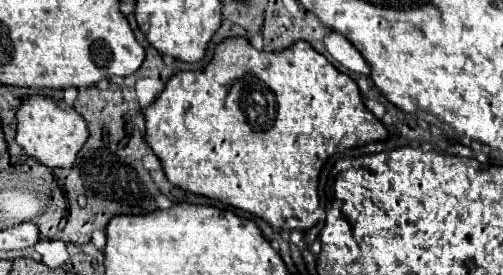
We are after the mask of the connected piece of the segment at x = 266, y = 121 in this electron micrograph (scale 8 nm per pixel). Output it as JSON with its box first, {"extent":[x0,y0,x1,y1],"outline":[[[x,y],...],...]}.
{"extent":[144,37,388,231],"outline":[[[244,37],[226,39],[224,43],[220,43],[216,47],[214,59],[202,71],[176,73],[166,83],[166,89],[158,95],[158,99],[146,109],[144,119],[146,119],[146,133],[148,133],[146,141],[152,147],[152,151],[156,153],[156,157],[162,161],[164,173],[174,187],[180,187],[184,191],[190,191],[190,193],[196,193],[196,195],[202,195],[208,199],[216,199],[220,203],[226,203],[236,209],[244,209],[248,213],[254,213],[254,215],[262,217],[266,223],[270,223],[274,229],[282,229],[282,231],[292,231],[292,229],[308,231],[318,221],[324,219],[324,209],[320,205],[320,195],[318,195],[318,179],[320,179],[320,169],[334,153],[362,147],[372,141],[386,141],[388,139],[388,129],[382,125],[382,121],[378,121],[364,107],[364,101],[362,101],[362,95],[358,91],[356,81],[350,79],[348,75],[340,73],[332,63],[328,63],[328,59],[324,55],[314,51],[304,41],[296,41],[294,47],[288,47],[284,51],[266,53],[266,51],[254,49]]]}

